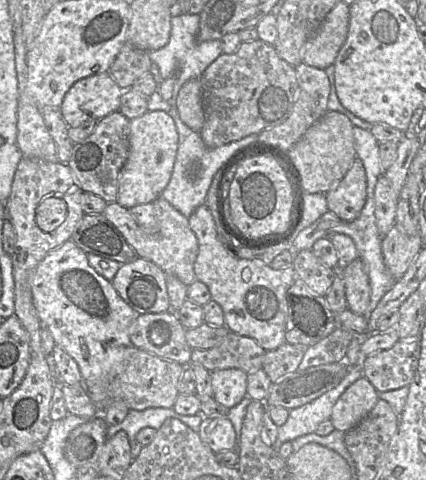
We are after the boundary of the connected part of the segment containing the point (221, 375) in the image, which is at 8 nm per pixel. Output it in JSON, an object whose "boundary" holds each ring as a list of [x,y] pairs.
{"boundary":[[[223,369],[211,372],[213,398],[230,409],[247,397],[248,374],[240,369]]]}

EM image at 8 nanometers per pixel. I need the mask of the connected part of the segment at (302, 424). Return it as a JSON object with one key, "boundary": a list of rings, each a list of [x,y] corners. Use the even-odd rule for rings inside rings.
{"boundary":[[[363,363],[350,366],[343,380],[335,388],[310,403],[290,409],[287,421],[279,427],[278,438],[273,447],[278,450],[286,441],[316,432],[320,423],[330,419],[333,407],[342,393],[363,375]]]}

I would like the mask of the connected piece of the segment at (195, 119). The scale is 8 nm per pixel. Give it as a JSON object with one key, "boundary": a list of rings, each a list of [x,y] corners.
{"boundary":[[[200,78],[190,79],[181,87],[176,108],[180,119],[192,130],[200,132],[205,120]]]}

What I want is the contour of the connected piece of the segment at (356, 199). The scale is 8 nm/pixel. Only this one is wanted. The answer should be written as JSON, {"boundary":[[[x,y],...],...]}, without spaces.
{"boundary":[[[355,158],[342,180],[326,193],[328,209],[341,220],[355,220],[365,205],[366,188],[364,165],[359,158]]]}

